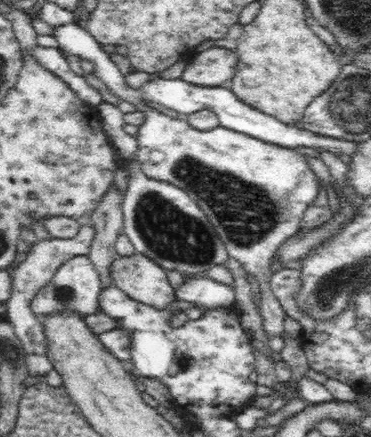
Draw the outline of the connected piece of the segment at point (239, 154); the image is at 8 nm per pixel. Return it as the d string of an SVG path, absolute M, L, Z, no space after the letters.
M75 22L53 27L53 34L59 42L59 46L68 50L72 55L82 60L94 63L94 75L101 79L108 89L119 97L121 101L127 101L136 106L136 109L146 114L146 123L139 126L138 137L135 146L138 149L134 161L141 167L141 171L148 178L170 182L182 188L198 207L204 211L207 219L213 224L215 234L223 240L230 257L238 260L243 268L254 278L261 288L261 304L259 313L262 317L262 328L268 339L281 336L284 333L284 318L286 317L283 306L272 294L269 278L273 275L270 263L275 256L279 243L288 237L294 236L301 227L301 220L313 201L321 192L318 185L318 177L306 161L306 152L281 147L264 142L218 126L210 131L200 131L191 128L184 119L170 118L168 115L146 107L139 90L126 83L126 76L118 70L111 60L110 55L100 47L98 42L88 31L79 27Z

